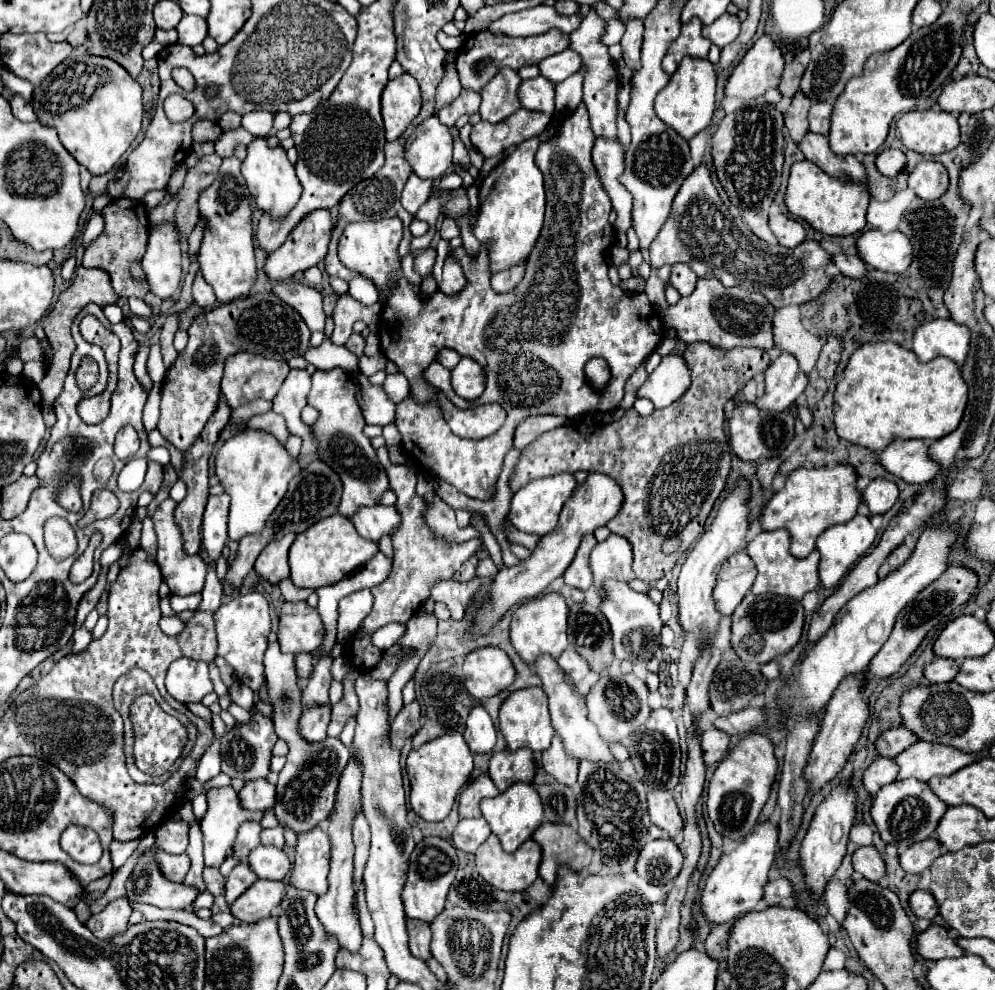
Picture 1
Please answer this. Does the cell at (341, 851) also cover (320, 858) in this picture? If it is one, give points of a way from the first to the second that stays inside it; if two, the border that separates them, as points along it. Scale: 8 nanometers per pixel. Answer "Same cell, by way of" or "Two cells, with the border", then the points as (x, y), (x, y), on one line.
Two cells, with the border (319, 897), (327, 892), (327, 877), (330, 871), (331, 862), (331, 842), (328, 838), (327, 831), (325, 828)

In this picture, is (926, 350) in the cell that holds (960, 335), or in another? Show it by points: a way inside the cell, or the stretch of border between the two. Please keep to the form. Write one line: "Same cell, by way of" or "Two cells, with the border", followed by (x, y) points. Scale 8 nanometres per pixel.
Same cell, by way of (943, 339)

